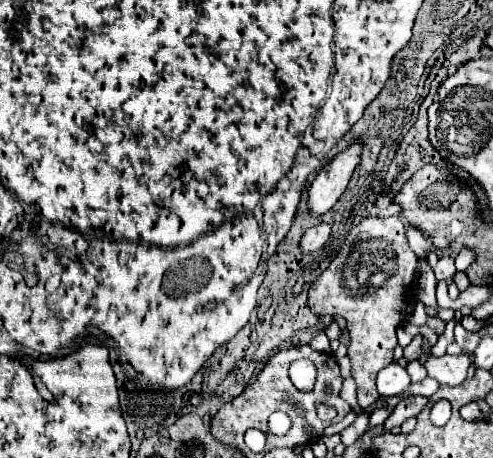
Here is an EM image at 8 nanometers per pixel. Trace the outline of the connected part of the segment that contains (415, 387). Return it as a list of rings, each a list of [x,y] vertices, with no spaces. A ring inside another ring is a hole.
[[[425,378],[419,384],[411,384],[411,388],[407,390],[409,394],[421,394],[421,396],[433,396],[439,390],[439,382],[433,378]]]

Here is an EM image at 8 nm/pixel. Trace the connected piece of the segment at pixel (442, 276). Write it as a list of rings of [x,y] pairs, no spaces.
[[[441,256],[441,258],[435,262],[433,272],[435,272],[437,280],[451,280],[451,278],[455,276],[455,272],[457,272],[455,260],[449,258],[449,256]]]

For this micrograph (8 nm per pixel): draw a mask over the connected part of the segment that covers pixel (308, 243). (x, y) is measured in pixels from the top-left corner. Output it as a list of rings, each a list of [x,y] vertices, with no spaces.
[[[321,222],[321,224],[313,226],[313,228],[309,228],[309,230],[303,234],[303,238],[301,238],[301,250],[303,250],[303,252],[319,250],[319,248],[327,242],[329,232],[331,232],[331,224],[327,224],[327,222]]]

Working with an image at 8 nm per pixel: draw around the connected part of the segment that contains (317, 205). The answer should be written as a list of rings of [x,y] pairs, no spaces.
[[[353,144],[345,152],[337,154],[327,166],[323,166],[307,192],[307,204],[311,214],[321,216],[335,206],[335,202],[345,192],[355,166],[359,164],[359,154],[361,146]]]

